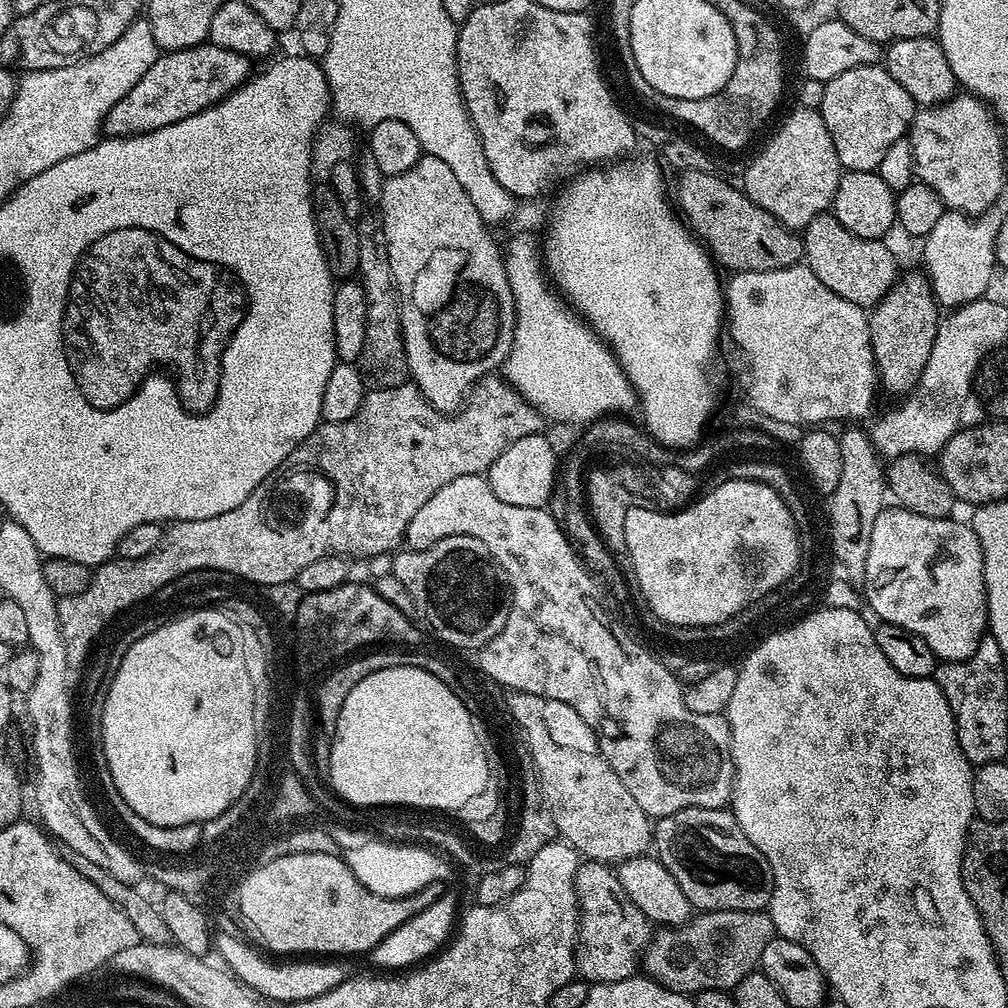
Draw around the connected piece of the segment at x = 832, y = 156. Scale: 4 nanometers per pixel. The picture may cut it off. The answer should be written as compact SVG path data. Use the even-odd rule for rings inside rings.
M799 106L793 108L745 170L742 190L787 228L803 230L811 220L831 209L842 169L838 150L834 150L830 130L826 130L826 122L819 111Z

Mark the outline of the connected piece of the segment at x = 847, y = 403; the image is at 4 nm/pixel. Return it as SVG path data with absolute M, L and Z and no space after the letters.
M801 262L794 266L786 266L782 270L766 270L765 272L738 272L726 284L726 332L732 335L740 356L744 359L744 388L748 391L751 407L778 418L779 421L796 423L801 426L824 426L827 420L848 420L844 422L860 422L860 419L872 408L878 392L878 373L876 359L870 342L870 326L868 312L859 308L854 302L846 302L846 298L838 298L830 286L822 286L818 278L808 268L807 263Z

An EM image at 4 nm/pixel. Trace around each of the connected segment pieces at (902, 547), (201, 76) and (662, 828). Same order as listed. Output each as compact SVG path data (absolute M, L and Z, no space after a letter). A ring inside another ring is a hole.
M899 506L885 507L884 511L878 514L878 522L874 522L874 534L870 534L870 554L866 558L862 591L864 591L865 598L868 599L869 606L876 611L877 617L875 619L877 621L902 626L906 630L918 634L918 638L924 639L926 646L930 646L930 650L934 650L936 659L940 662L970 658L970 654L974 654L974 650L978 650L978 642L984 640L990 628L988 622L988 591L984 585L984 551L978 542L978 534L974 534L974 530L967 523L959 524L956 518L942 520L926 518L922 514L914 514L910 510Z
M211 42L177 52L164 52L156 57L154 66L150 66L150 70L138 78L134 90L130 90L130 94L126 94L126 98L118 102L110 114L106 114L103 135L137 136L143 132L162 130L162 126L170 126L174 122L182 122L214 106L219 100L225 100L231 92L241 88L253 71L252 64L249 57Z
M687 808L659 817L654 824L654 852L682 886L693 909L706 912L742 910L762 912L767 909L776 883L770 862L742 834L736 816L728 808Z

